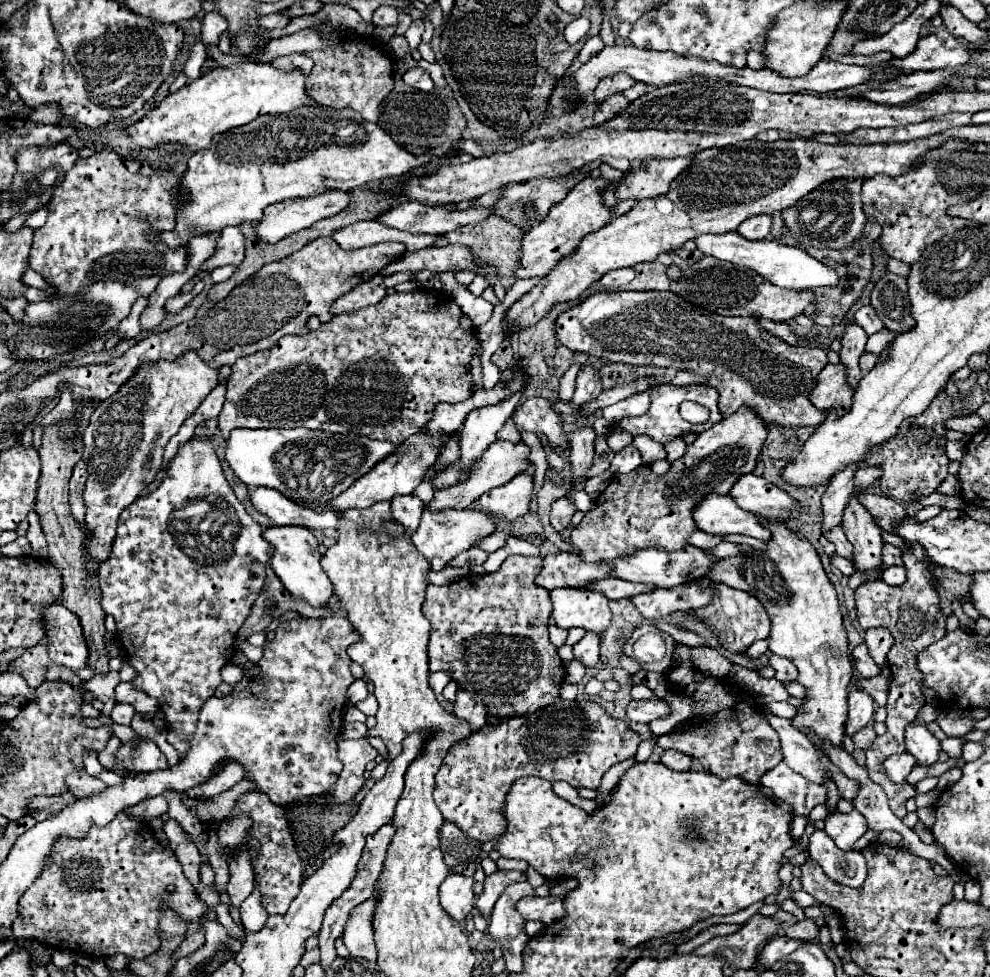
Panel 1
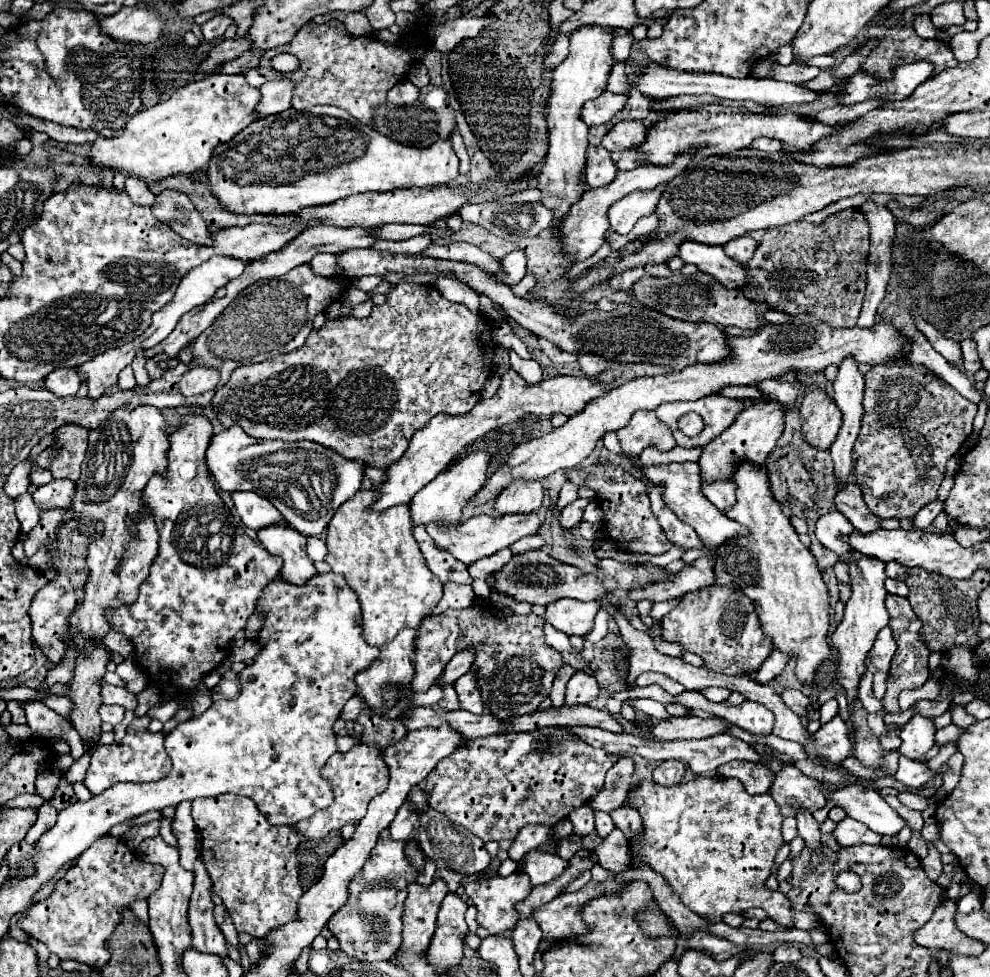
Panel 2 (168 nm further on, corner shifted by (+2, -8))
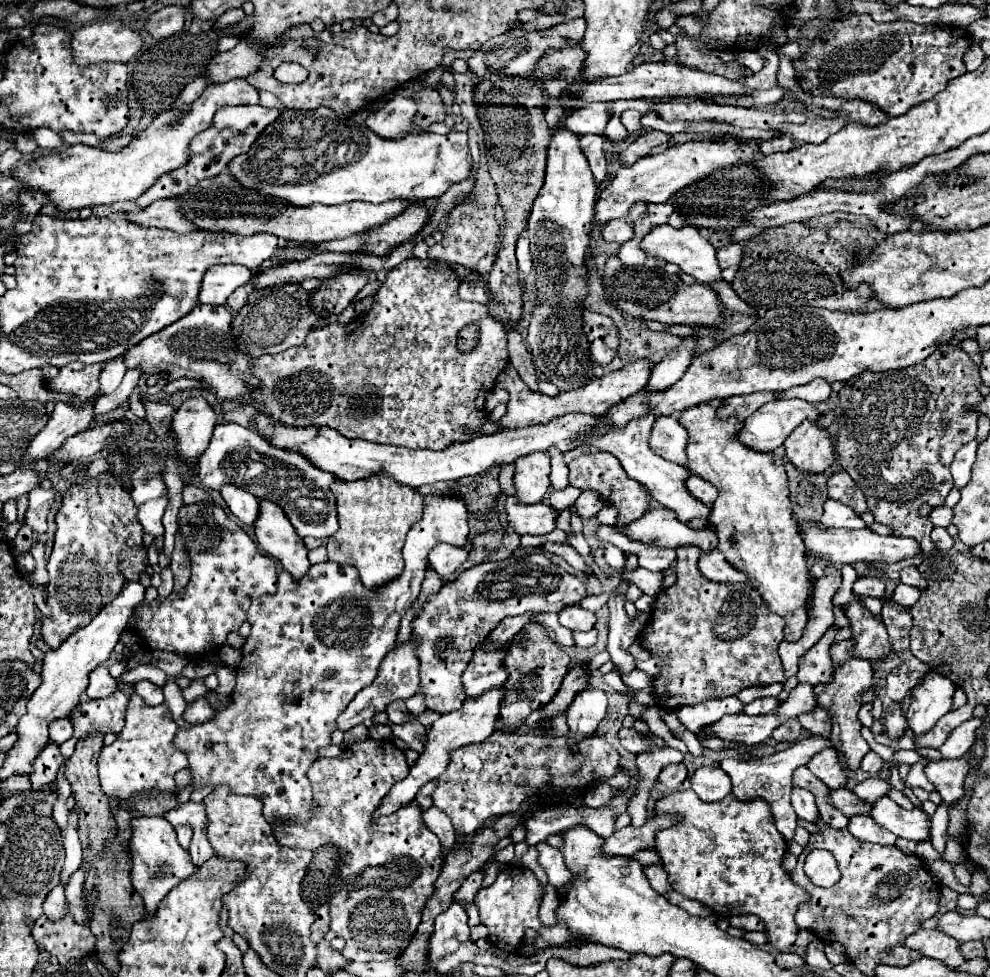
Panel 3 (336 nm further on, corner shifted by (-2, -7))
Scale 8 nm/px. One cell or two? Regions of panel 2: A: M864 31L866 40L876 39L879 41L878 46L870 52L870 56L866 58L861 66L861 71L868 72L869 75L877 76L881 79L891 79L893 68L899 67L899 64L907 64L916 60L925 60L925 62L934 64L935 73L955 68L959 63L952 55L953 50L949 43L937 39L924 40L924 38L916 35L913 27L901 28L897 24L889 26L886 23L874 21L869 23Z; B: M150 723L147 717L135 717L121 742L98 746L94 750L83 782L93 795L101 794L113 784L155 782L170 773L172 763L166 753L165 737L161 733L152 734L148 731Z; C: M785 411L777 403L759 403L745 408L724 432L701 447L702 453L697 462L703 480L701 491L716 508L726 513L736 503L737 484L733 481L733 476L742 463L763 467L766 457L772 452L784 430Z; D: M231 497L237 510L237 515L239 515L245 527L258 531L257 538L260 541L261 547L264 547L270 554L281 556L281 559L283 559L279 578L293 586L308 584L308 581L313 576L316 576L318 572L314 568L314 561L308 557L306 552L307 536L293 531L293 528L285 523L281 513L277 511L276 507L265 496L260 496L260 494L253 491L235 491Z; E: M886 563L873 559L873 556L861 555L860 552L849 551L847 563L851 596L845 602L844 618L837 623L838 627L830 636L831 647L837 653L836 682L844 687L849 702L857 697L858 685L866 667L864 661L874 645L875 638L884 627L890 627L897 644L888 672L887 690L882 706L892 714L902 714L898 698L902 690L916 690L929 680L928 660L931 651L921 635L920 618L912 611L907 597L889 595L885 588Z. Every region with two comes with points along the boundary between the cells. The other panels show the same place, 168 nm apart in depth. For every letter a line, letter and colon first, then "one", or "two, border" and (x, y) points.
A: one
B: one
C: two, border (703, 481), (715, 479), (732, 481)
D: two, border (285, 524), (269, 525), (262, 527), (258, 531)
E: two, border (888, 594), (884, 600), (885, 609), (888, 614), (887, 626)

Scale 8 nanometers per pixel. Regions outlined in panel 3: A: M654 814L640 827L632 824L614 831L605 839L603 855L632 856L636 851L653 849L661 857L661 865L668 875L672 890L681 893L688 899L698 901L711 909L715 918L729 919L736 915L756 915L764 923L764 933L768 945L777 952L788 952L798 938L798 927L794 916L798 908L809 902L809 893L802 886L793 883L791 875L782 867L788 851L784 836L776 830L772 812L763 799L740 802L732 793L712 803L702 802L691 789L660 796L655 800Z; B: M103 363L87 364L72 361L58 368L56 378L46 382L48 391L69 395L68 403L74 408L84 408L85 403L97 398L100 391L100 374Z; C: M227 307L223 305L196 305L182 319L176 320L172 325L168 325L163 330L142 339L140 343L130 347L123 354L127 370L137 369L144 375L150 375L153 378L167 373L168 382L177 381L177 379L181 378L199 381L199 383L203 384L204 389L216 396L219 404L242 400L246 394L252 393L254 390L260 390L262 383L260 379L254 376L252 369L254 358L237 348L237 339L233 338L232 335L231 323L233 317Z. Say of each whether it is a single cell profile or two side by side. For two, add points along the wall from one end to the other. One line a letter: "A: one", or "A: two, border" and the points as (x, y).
A: two, border (655, 816), (669, 813), (679, 817), (673, 825), (662, 829), (654, 837), (655, 847)
B: one
C: one

